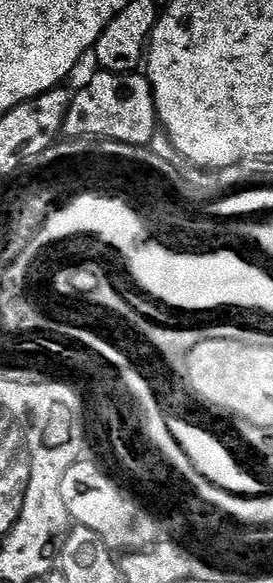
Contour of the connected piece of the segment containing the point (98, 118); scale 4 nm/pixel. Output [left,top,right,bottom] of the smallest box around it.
[62,71,157,148]

